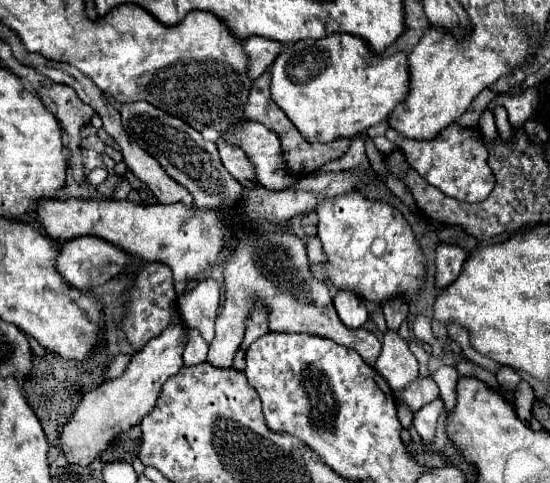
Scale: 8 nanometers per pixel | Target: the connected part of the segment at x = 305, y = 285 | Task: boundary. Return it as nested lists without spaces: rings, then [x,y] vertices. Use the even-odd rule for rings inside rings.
[[[267,228],[267,234],[239,230],[237,248],[235,248],[229,264],[225,266],[225,288],[227,288],[225,308],[221,310],[221,314],[217,318],[215,338],[209,344],[209,354],[207,354],[207,362],[211,366],[217,366],[217,368],[229,368],[231,366],[233,354],[239,348],[239,344],[243,340],[243,334],[245,334],[245,316],[247,316],[247,310],[251,308],[251,300],[261,300],[269,308],[269,328],[271,328],[271,332],[309,332],[309,334],[317,334],[317,336],[323,336],[323,338],[331,338],[333,342],[337,342],[345,348],[353,348],[369,366],[375,366],[375,362],[379,358],[379,340],[373,332],[369,332],[365,328],[349,330],[341,324],[341,320],[339,320],[339,316],[333,308],[327,284],[317,282],[317,280],[311,278],[305,244],[295,234],[285,234],[281,228]]]

